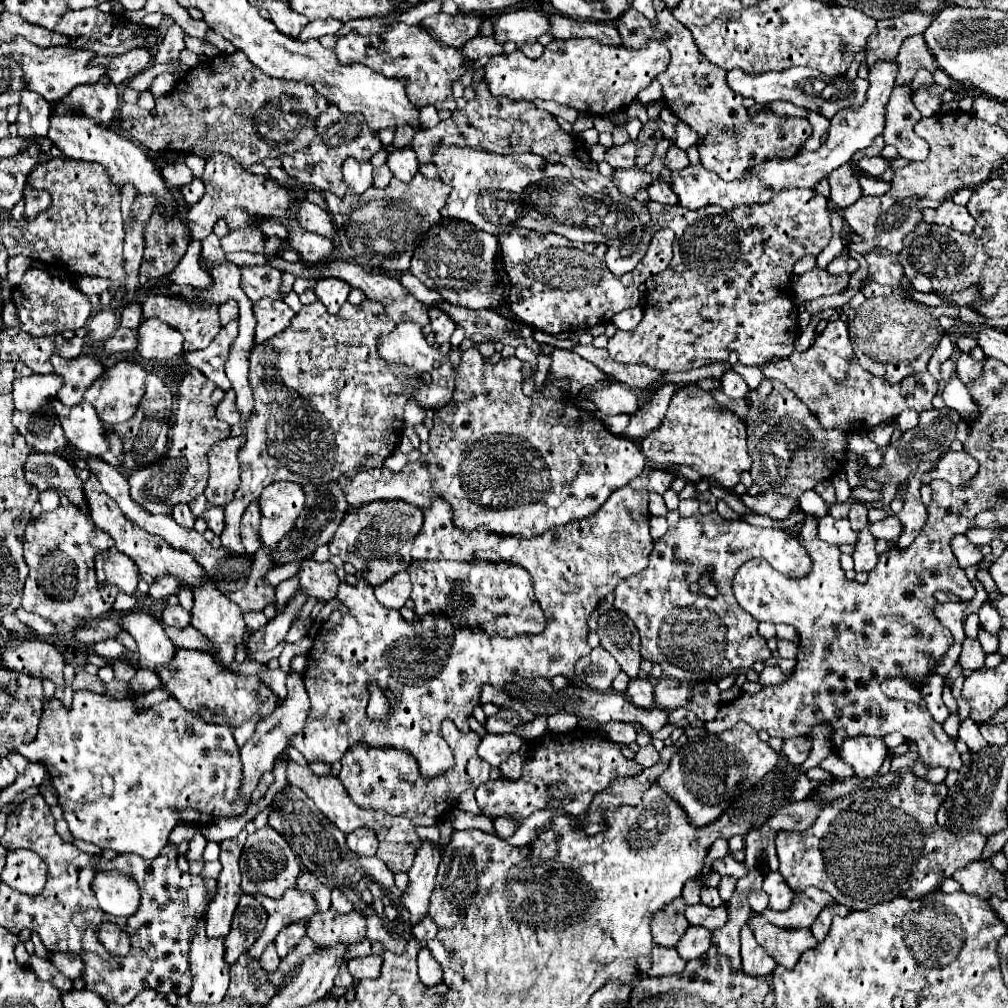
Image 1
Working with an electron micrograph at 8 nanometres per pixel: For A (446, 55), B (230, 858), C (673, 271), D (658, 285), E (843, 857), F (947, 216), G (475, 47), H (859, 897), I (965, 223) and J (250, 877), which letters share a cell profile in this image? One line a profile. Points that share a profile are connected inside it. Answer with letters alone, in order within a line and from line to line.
A
B
C D
E H
F I
G
J

